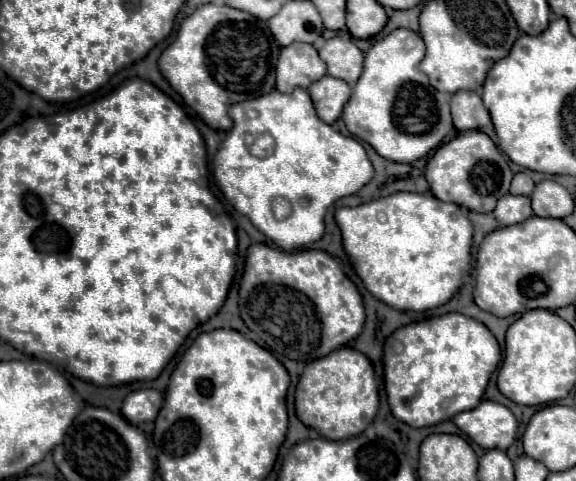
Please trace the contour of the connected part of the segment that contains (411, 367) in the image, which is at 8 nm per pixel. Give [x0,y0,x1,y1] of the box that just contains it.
[384,313,500,427]

